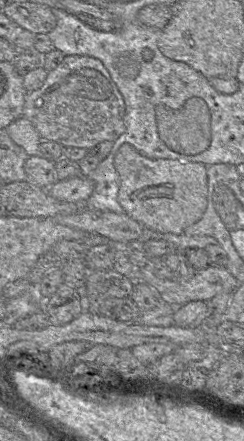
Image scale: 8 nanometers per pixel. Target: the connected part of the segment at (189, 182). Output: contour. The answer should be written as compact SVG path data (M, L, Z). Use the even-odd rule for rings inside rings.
M124 144L115 156L114 166L120 178L118 201L125 213L144 228L183 234L207 209L207 166L202 163L151 159L141 155L132 145Z

